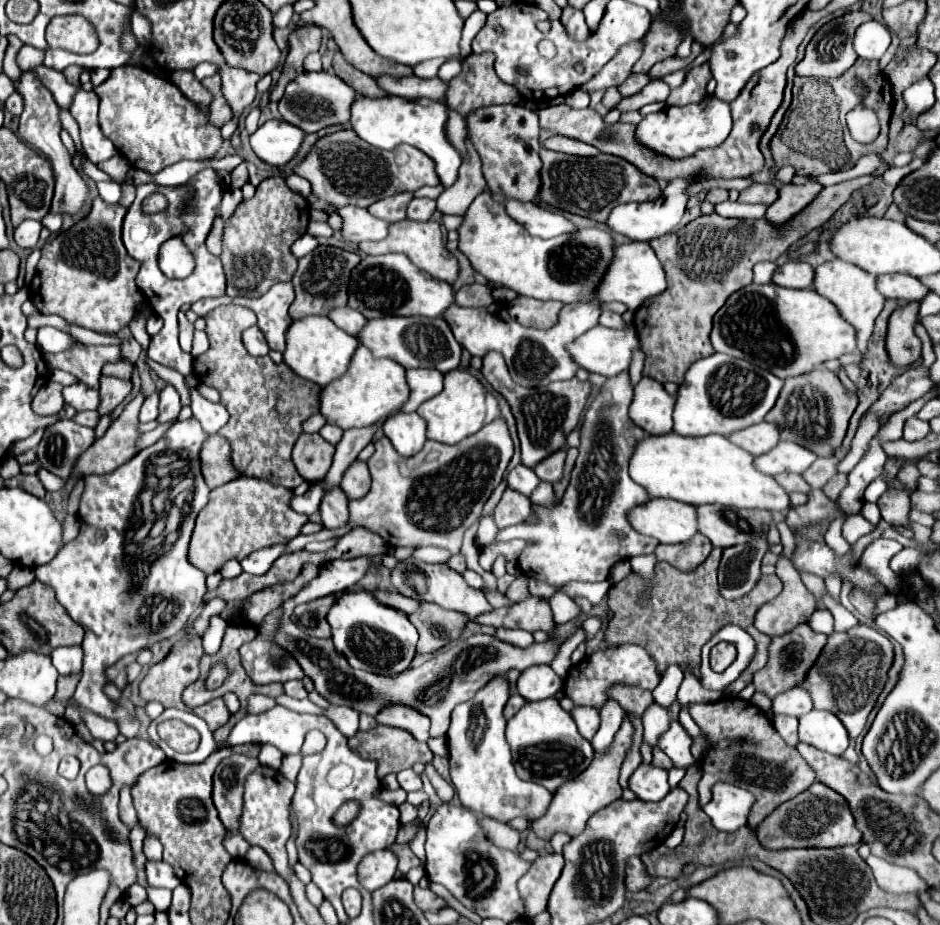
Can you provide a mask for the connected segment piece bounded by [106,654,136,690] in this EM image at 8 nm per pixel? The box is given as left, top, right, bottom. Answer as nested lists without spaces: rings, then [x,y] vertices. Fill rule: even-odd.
[[[130,654],[130,656],[124,656],[118,664],[112,664],[108,670],[106,670],[106,678],[110,682],[114,682],[120,690],[126,688],[126,664],[134,662],[136,660],[136,654]]]

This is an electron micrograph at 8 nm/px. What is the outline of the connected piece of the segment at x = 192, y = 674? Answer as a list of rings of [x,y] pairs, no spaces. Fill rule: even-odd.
[[[192,636],[188,638],[184,644],[174,644],[174,648],[168,652],[166,658],[162,658],[158,664],[152,664],[144,676],[144,680],[140,682],[140,698],[150,702],[150,700],[156,700],[160,702],[164,708],[168,706],[176,706],[176,708],[184,708],[186,704],[182,702],[182,690],[192,684],[200,670],[198,670],[198,662],[200,662],[200,656],[204,654],[202,650],[202,638],[200,636]]]

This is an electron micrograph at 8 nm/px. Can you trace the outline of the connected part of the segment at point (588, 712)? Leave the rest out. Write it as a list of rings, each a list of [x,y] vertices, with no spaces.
[[[574,706],[570,714],[572,714],[572,718],[574,718],[576,726],[578,726],[578,732],[580,732],[586,740],[590,740],[590,738],[596,734],[598,724],[600,724],[598,710],[596,710],[596,708],[590,708],[590,706]]]

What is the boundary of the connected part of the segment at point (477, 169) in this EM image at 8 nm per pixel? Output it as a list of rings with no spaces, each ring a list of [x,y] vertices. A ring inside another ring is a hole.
[[[466,138],[468,144],[468,158],[462,160],[458,180],[446,188],[446,192],[438,198],[438,208],[442,214],[464,214],[470,202],[486,190],[486,180],[482,176],[482,162],[470,144],[470,138]]]

